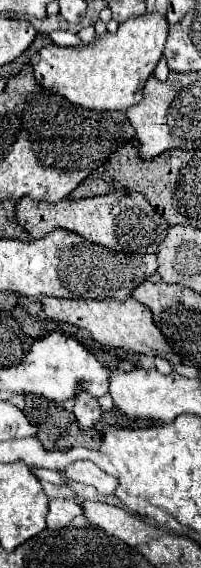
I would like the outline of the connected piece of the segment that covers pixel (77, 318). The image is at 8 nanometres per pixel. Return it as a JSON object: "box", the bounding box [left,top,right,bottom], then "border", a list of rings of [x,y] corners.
{"box":[43,298,179,364],"border":[[[43,298],[43,310],[51,320],[75,324],[79,328],[85,328],[91,332],[91,336],[105,346],[125,348],[139,354],[149,356],[161,356],[173,364],[179,364],[179,356],[171,350],[165,336],[159,332],[159,328],[153,322],[151,310],[137,302],[135,298],[127,298],[125,302],[119,300],[61,300],[61,298]]]}

